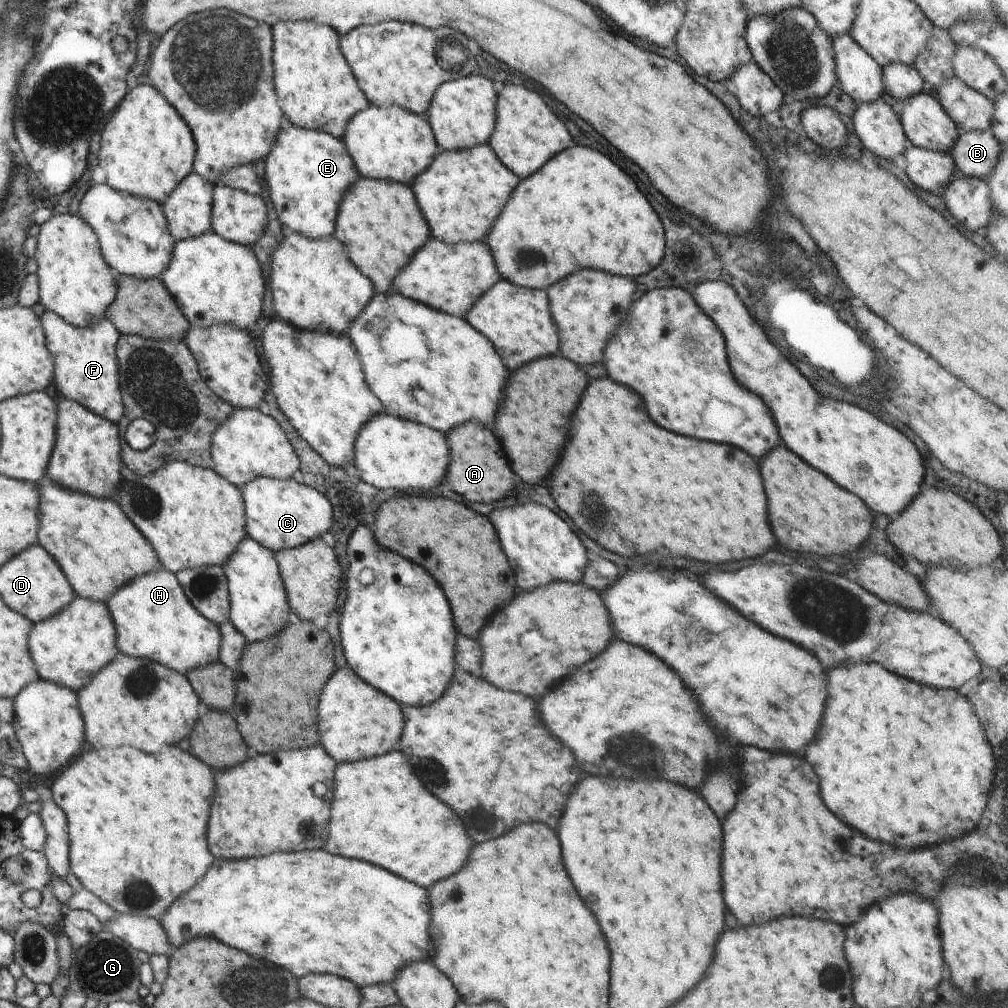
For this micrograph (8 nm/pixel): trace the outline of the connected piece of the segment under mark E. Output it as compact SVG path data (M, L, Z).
M284 116L277 141L264 161L269 193L281 224L309 239L334 236L342 199L360 177L343 140L294 126Z

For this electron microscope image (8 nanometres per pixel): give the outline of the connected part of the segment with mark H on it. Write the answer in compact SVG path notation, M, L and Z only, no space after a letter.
M166 568L137 577L119 589L106 602L107 608L118 632L119 652L131 657L144 657L146 660L164 665L182 675L189 671L206 667L218 660L221 649L219 626L202 616L187 599L177 576Z

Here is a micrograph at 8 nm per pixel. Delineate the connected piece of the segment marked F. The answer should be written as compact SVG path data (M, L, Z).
M42 310L41 315L47 333L47 347L55 358L54 377L58 394L118 424L125 411L118 382L116 343L121 338L119 329L107 318L96 327L78 328L55 312Z

